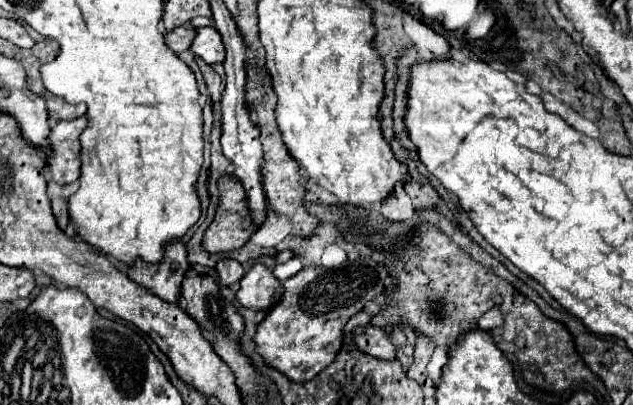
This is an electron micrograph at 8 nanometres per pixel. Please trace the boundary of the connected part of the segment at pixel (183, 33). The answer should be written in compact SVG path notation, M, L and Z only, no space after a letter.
M187 22L187 24L179 26L177 30L167 32L167 34L165 34L165 40L167 40L167 46L169 46L173 52L183 52L183 50L187 50L187 48L193 44L195 34L197 34L197 28L195 28L191 22Z

